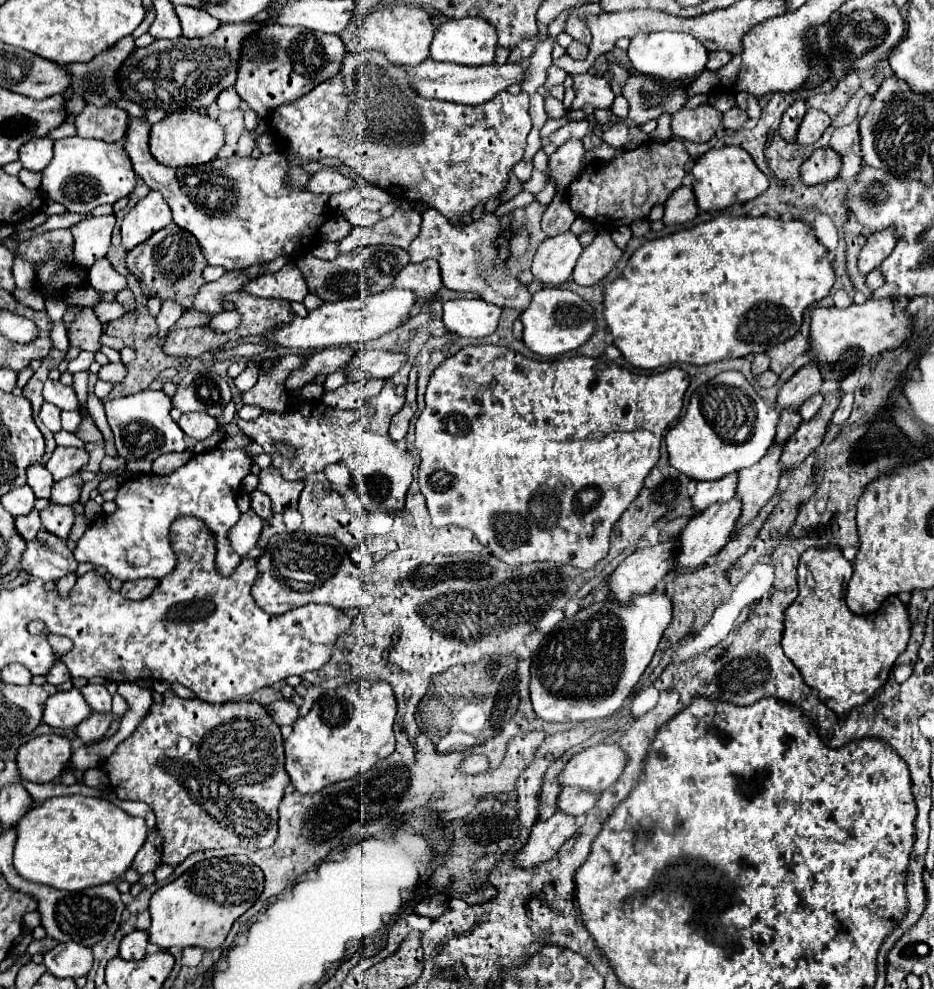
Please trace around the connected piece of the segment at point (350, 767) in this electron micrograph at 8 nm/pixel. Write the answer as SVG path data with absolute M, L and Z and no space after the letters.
M350 682L346 686L324 692L312 706L312 710L294 722L292 736L284 742L286 752L286 772L292 780L294 790L300 794L316 794L326 786L332 786L342 780L350 780L358 774L368 772L378 760L388 758L394 752L394 724L396 716L396 698L388 682Z

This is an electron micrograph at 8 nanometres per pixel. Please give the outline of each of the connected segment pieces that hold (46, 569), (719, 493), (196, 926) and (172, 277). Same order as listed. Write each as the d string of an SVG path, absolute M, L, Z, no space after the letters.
M40 530L36 540L26 544L20 568L44 582L58 582L78 568L74 554L66 548L64 540Z
M728 474L716 482L698 482L696 494L692 496L692 504L698 512L706 510L714 502L726 502L736 494L738 474Z
M226 856L198 862L192 870L186 870L178 880L162 886L150 900L150 918L152 926L148 930L148 938L152 944L168 950L172 946L200 946L204 950L214 950L224 944L232 924L254 906L254 902L262 896L264 890L264 872L246 856Z
M170 224L160 232L156 232L154 236L150 236L146 242L130 250L126 258L126 268L140 280L144 296L148 298L158 296L162 302L172 300L180 304L184 310L190 310L194 306L194 298L200 286L206 284L206 280L202 278L202 270L206 266L208 262L202 254L198 240L190 232L178 228L176 224Z

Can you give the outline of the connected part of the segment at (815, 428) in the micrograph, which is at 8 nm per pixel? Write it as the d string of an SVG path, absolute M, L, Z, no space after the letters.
M842 390L826 394L818 414L812 420L802 422L798 426L798 430L788 438L788 442L784 446L784 466L790 468L790 466L802 462L822 444L822 438L826 434L826 426L840 404L840 398L842 398Z

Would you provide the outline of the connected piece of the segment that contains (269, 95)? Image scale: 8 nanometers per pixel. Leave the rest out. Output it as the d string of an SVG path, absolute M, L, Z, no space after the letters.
M266 24L254 38L244 42L244 54L240 62L240 74L236 80L236 92L240 98L258 114L268 116L280 104L288 104L304 94L308 94L320 82L326 82L338 74L346 50L340 36L320 34L314 30L304 30L302 26L282 26Z

